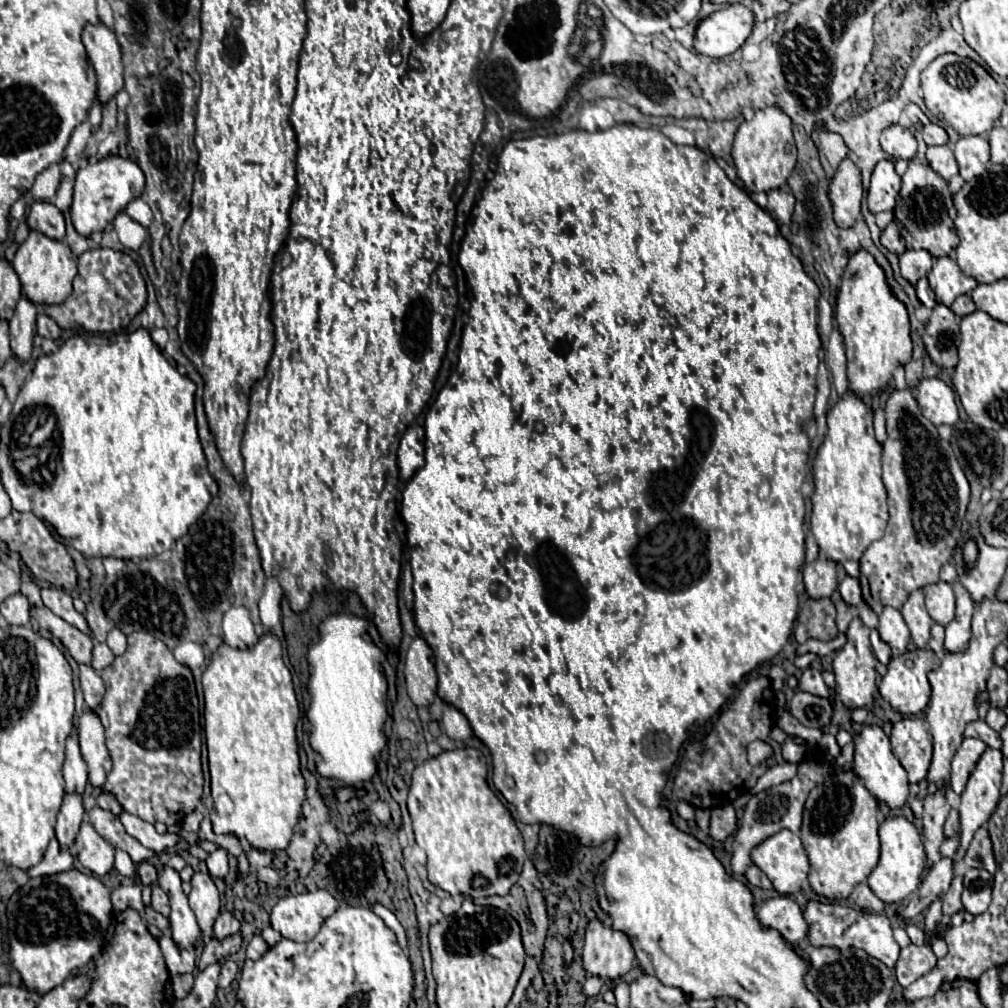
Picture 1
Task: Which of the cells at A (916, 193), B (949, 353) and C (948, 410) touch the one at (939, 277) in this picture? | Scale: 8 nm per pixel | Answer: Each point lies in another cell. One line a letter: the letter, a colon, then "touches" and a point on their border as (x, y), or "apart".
A: touches (943, 256)
B: touches (943, 304)
C: apart

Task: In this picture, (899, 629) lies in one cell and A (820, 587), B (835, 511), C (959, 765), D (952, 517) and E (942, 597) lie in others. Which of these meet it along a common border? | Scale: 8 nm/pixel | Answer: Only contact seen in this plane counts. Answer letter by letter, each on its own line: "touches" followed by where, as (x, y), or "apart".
A: apart
B: apart
C: apart
D: touches (891, 607)
E: apart

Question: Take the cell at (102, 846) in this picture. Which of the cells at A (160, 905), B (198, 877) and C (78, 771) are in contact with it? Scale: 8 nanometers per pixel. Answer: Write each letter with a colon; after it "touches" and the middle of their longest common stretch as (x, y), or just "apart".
A: apart
B: apart
C: apart

